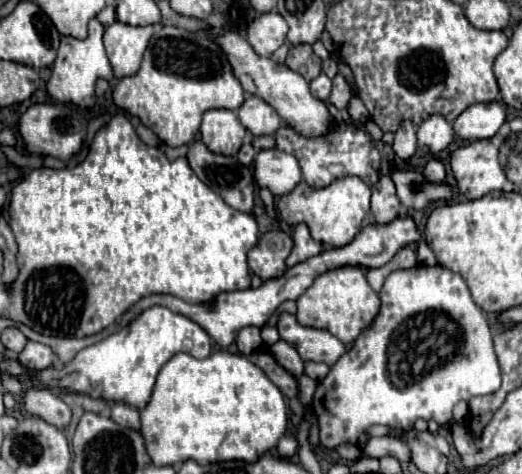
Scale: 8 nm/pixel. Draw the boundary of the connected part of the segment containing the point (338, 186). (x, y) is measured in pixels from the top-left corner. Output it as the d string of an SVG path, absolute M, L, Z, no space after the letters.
M341 177L323 189L311 189L305 181L301 181L287 197L285 195L279 197L277 207L279 207L281 217L289 225L305 223L315 241L331 247L333 245L333 229L341 229L339 233L335 233L335 239L343 239L343 235L347 239L345 229L357 229L357 225L371 223L369 197L371 197L371 189L359 177Z

